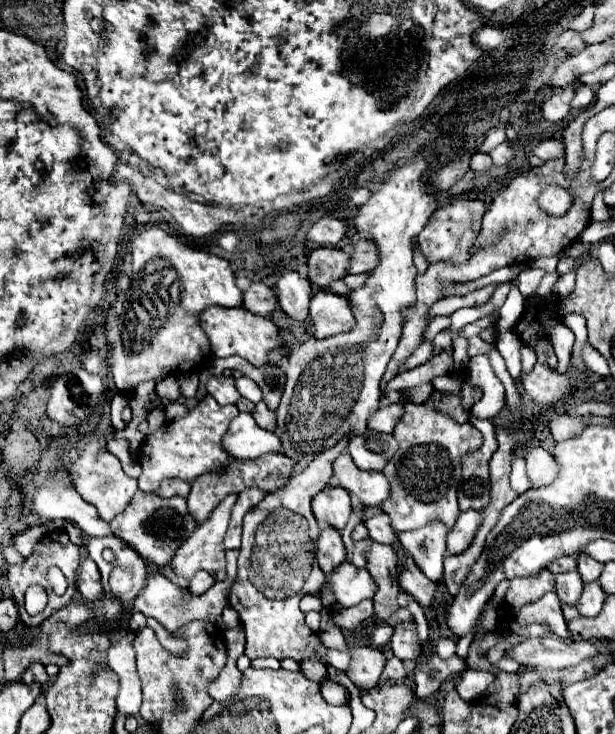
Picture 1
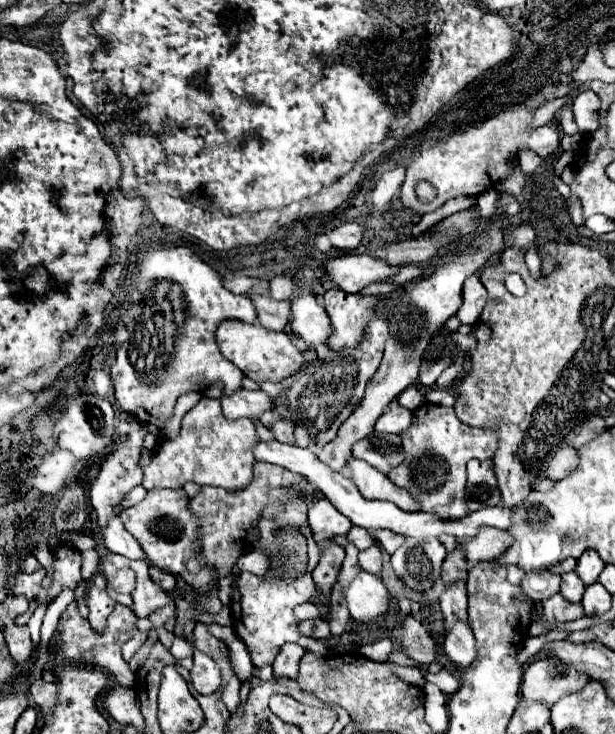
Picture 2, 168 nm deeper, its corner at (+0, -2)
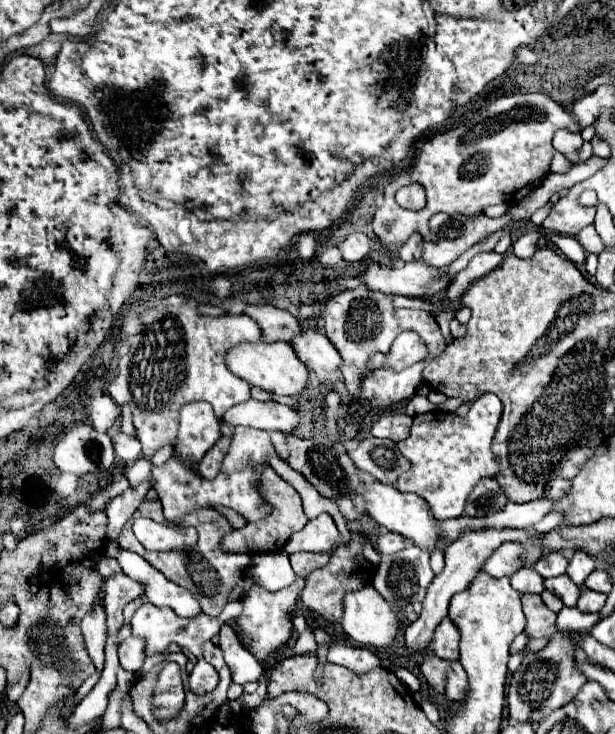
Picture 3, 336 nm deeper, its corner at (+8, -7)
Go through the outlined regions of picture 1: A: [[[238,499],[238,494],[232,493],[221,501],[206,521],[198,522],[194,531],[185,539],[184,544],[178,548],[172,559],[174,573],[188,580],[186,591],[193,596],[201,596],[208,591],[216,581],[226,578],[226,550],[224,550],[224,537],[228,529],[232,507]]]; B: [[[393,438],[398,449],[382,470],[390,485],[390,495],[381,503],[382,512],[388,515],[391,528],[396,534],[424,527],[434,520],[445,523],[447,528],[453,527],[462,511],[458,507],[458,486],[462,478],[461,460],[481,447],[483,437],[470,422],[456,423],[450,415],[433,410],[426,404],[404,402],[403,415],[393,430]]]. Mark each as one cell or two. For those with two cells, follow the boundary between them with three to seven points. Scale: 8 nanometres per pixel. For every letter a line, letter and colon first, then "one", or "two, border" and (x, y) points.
A: two, border (188, 580), (199, 569), (208, 572), (216, 580)
B: one

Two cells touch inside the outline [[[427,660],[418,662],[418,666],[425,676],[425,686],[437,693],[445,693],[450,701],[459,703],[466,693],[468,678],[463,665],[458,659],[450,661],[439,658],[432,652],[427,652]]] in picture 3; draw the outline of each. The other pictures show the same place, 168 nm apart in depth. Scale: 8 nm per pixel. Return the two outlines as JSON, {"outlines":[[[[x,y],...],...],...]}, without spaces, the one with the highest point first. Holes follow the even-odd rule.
{"outlines":[[[[427,652],[427,660],[418,662],[418,666],[425,676],[425,686],[434,689],[437,693],[444,693],[446,687],[446,670],[449,669],[450,661],[439,658],[432,652]]],[[[458,659],[450,660],[449,669],[446,670],[446,687],[444,693],[450,701],[459,703],[466,693],[468,678],[463,665]]]]}

